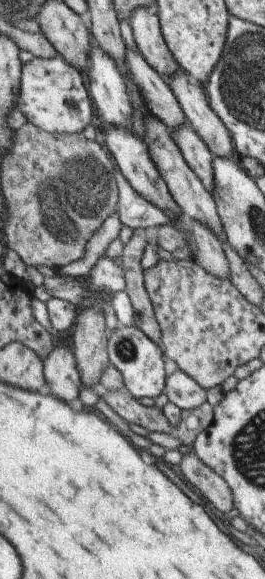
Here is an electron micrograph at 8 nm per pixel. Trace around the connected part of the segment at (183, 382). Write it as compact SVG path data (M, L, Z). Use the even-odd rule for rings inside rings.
M179 369L165 374L163 392L180 409L197 408L206 402L205 391Z

